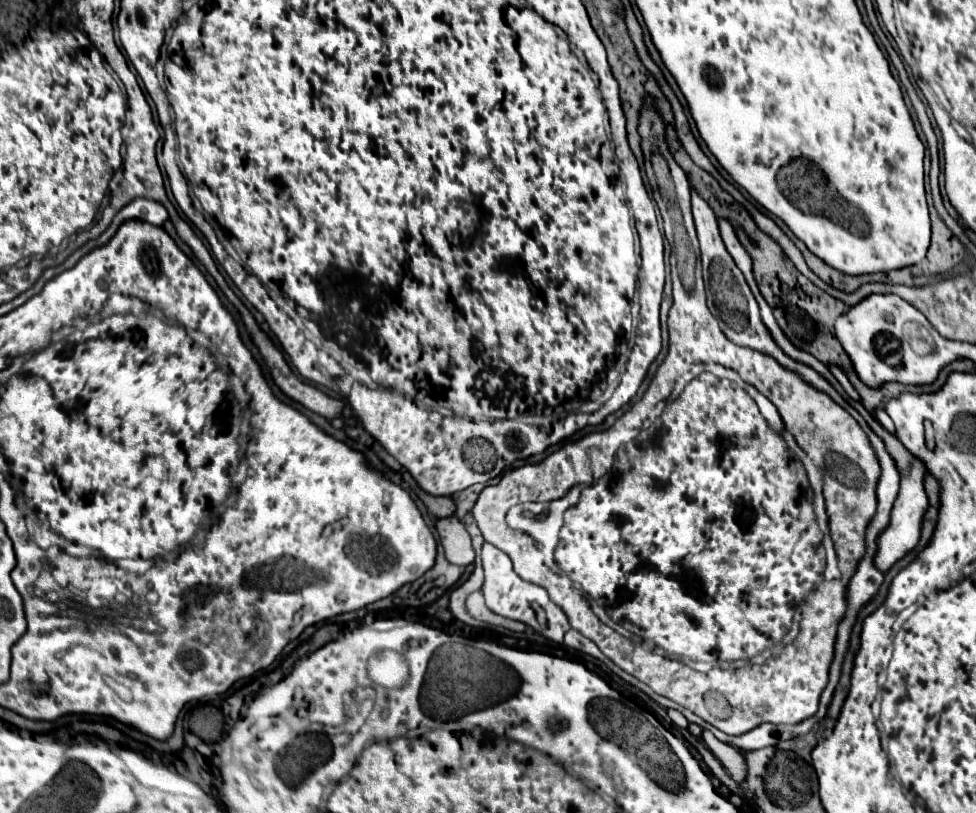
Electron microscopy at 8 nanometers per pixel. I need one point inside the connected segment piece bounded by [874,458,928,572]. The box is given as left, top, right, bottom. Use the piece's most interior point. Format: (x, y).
(903, 532)

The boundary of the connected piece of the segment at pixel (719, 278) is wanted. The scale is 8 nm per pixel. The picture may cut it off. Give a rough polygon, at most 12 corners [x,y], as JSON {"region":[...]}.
{"region":[[692,192],[708,308],[728,340],[772,356],[830,392],[760,322],[758,304],[728,256],[712,208]]}

